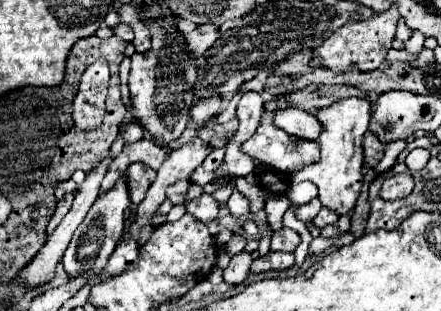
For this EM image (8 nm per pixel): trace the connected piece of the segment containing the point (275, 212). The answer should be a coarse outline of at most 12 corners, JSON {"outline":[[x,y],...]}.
{"outline":[[283,195],[267,199],[265,211],[273,231],[281,229]]}

